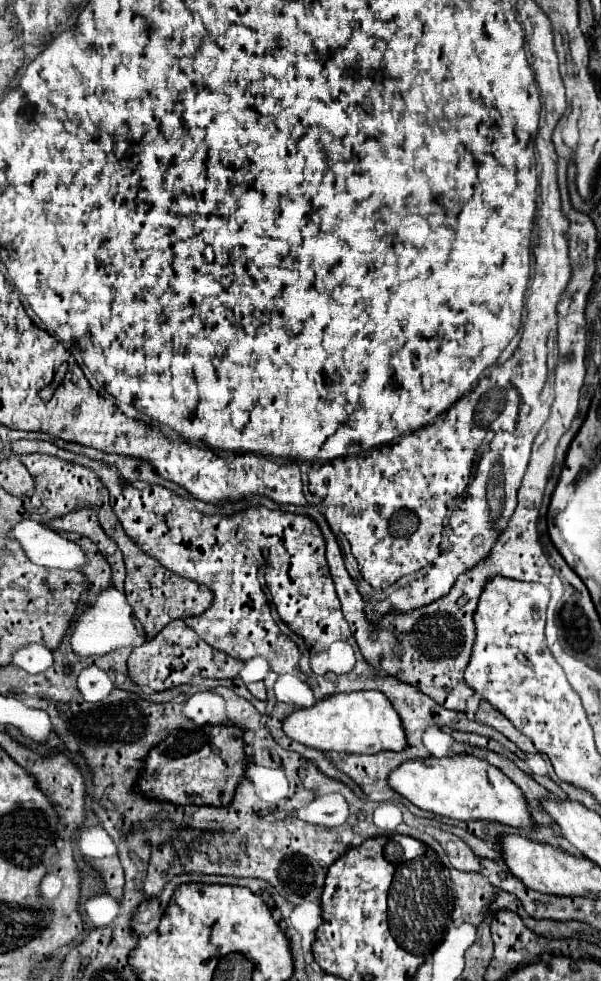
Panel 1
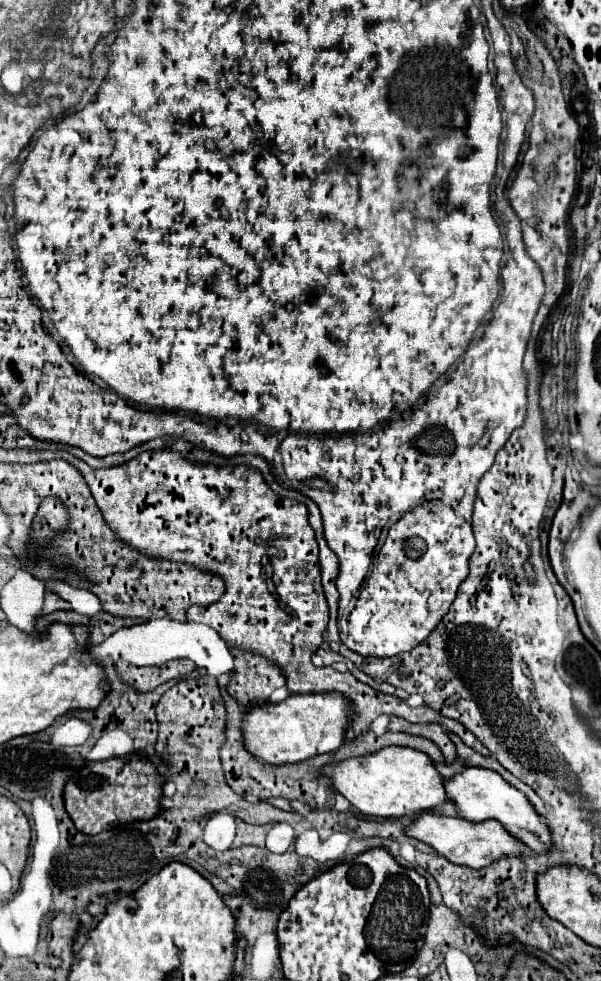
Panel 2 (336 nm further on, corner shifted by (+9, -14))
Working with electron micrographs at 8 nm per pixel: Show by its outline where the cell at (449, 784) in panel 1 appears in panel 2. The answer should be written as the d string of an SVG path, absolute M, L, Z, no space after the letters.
M385 747L373 755L347 759L323 769L325 777L333 779L333 789L349 803L375 817L403 817L431 811L447 801L445 779L437 771L433 759L411 747Z

